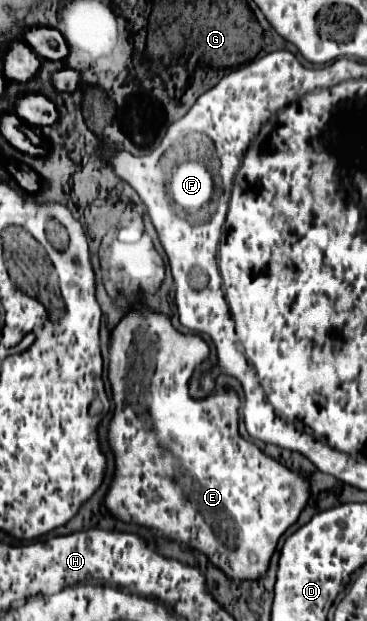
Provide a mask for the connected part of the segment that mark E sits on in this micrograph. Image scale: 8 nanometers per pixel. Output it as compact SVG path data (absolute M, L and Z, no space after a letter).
M133 304L129 308L129 312L121 318L121 322L111 330L107 378L111 382L111 394L113 394L115 410L113 410L113 418L109 422L109 428L107 428L107 440L109 440L109 448L113 450L113 456L115 456L115 472L113 472L109 492L107 492L105 500L103 500L103 504L121 522L127 522L127 524L135 522L139 526L159 530L165 538L177 540L177 542L185 544L187 548L203 552L215 564L219 562L219 570L225 572L225 576L231 578L231 580L259 580L269 570L269 562L271 562L271 556L275 552L275 546L277 546L281 534L291 524L297 522L301 510L305 508L305 504L309 500L309 480L301 472L293 472L287 466L279 464L275 458L263 454L253 442L245 440L239 434L239 394L233 388L217 388L215 392L211 392L207 398L201 398L201 400L195 400L195 398L189 396L189 380L193 378L195 370L207 358L209 358L209 346L201 336L181 334L179 330L173 328L167 314L155 312L155 310L151 310L147 306L141 306L141 304Z

